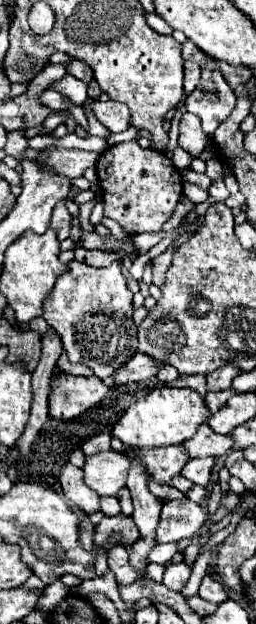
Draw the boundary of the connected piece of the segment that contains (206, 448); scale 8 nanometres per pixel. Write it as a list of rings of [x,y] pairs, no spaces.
[[[208,423],[200,425],[196,435],[192,439],[188,439],[186,443],[182,443],[186,447],[186,455],[190,459],[196,457],[220,457],[220,455],[228,455],[232,451],[232,439],[228,435],[218,435],[214,433]]]

